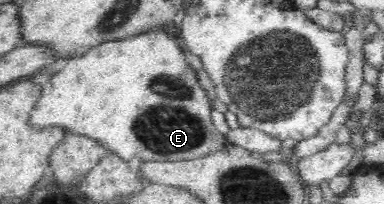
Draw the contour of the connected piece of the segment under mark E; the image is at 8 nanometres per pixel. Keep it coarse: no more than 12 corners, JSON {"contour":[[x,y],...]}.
{"contour":[[172,26],[70,56],[32,127],[146,162],[227,139]]}

